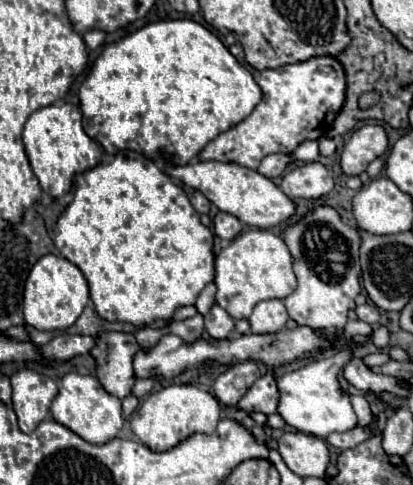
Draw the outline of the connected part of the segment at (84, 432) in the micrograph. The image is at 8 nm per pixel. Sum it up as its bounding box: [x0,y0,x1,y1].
[51,373,123,445]

